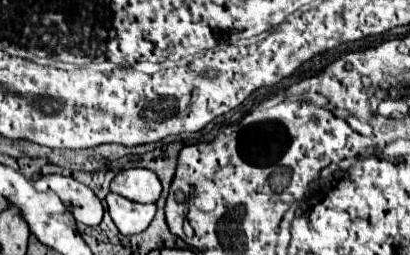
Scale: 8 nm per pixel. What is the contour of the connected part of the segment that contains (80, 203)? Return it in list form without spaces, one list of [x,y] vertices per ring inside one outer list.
[[[46,175],[40,177],[34,185],[38,191],[52,189],[60,197],[60,201],[70,209],[70,213],[78,223],[92,227],[102,221],[104,209],[100,199],[92,193],[92,189],[78,183],[76,179],[62,177],[62,175]]]

